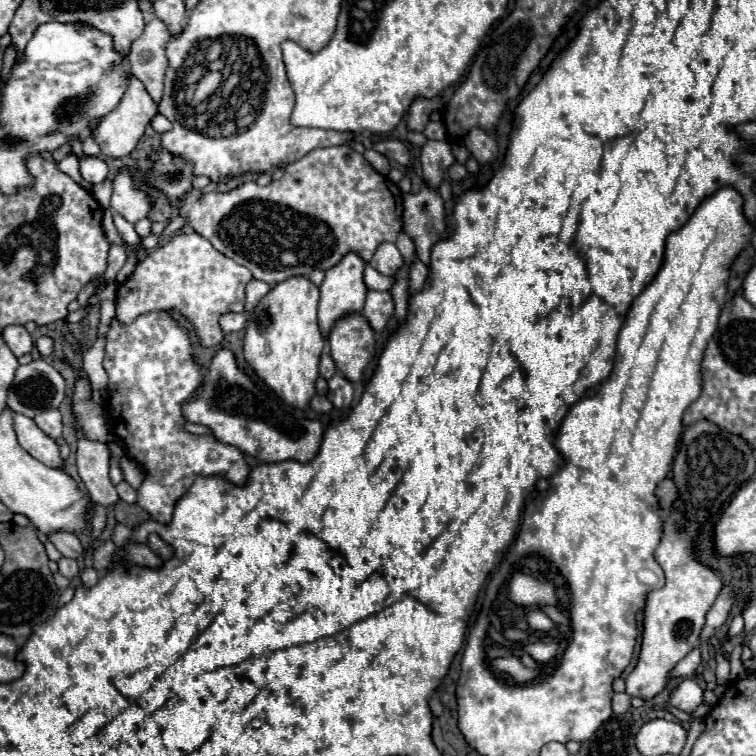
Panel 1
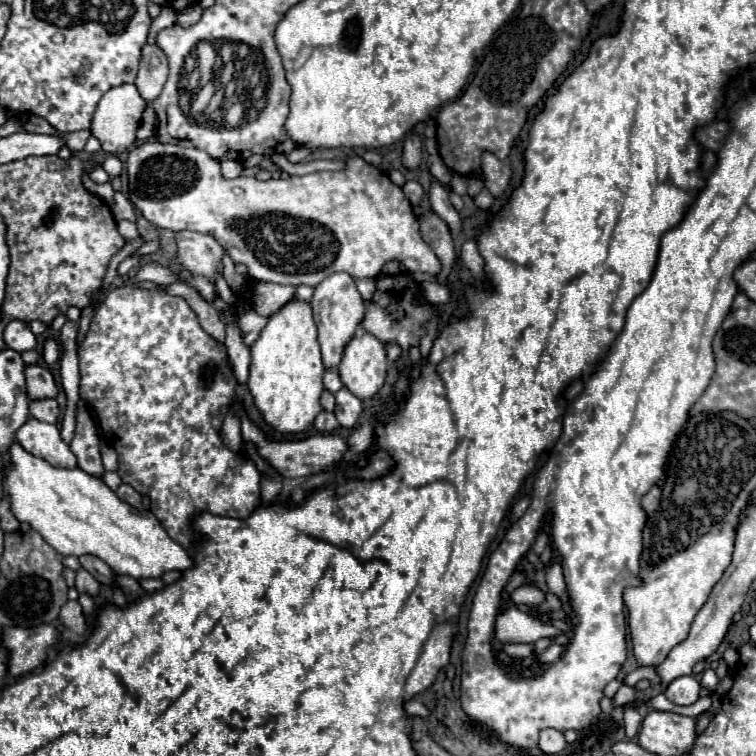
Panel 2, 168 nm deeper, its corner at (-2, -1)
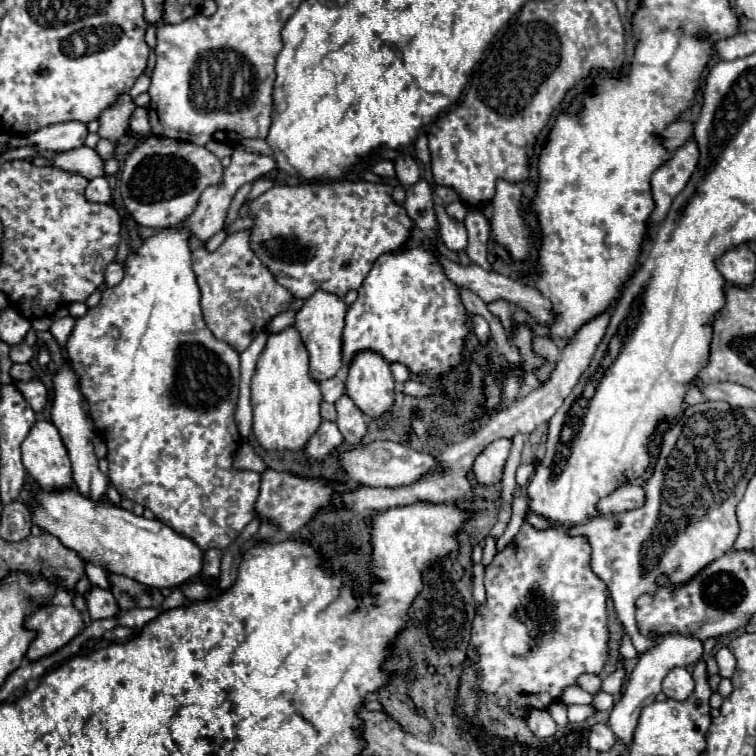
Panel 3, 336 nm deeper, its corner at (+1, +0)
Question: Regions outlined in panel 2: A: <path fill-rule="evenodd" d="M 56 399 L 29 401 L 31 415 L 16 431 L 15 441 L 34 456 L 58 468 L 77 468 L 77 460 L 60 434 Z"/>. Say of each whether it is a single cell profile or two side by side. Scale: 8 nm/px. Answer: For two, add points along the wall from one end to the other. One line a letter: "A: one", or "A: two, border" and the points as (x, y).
A: two, border (31, 417), (54, 423), (57, 426)

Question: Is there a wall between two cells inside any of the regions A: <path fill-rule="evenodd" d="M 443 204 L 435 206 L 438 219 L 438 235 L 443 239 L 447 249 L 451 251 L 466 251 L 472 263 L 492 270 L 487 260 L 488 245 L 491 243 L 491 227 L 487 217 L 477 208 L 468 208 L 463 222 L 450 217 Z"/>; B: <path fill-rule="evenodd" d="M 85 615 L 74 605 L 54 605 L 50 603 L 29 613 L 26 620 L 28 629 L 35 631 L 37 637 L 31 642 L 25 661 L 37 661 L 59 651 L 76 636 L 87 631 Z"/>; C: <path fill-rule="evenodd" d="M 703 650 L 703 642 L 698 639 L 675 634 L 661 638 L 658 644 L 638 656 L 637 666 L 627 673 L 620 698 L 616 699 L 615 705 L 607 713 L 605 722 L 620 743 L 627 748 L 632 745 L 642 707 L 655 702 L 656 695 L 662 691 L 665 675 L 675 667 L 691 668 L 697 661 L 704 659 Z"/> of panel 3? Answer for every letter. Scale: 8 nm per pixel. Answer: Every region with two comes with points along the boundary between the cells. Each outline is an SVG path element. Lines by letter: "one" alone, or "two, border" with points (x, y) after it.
A: two, border (463, 222), (467, 234), (466, 250)
B: one
C: one

